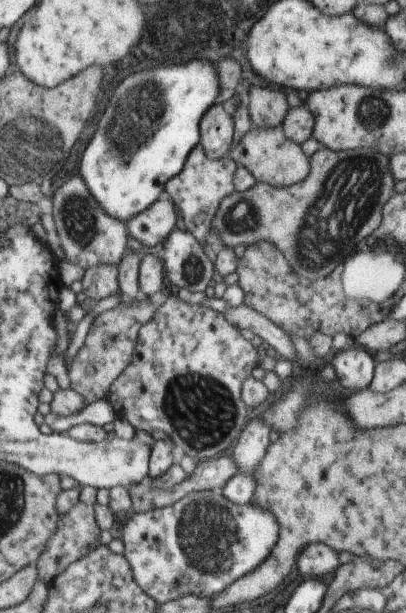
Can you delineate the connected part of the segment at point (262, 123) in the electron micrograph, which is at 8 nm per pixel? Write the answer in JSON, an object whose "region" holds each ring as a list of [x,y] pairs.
{"region":[[[252,86],[249,94],[248,111],[252,128],[272,129],[283,125],[290,109],[284,92]]]}

